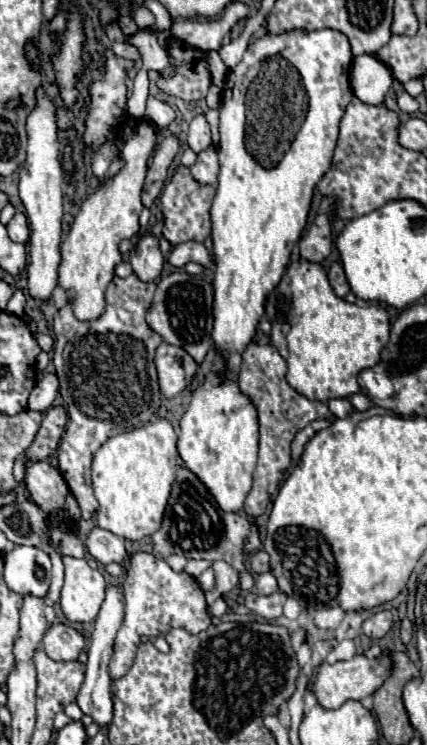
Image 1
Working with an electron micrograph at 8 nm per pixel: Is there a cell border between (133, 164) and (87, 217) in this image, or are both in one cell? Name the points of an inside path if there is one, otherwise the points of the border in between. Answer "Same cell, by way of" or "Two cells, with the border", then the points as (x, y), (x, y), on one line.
Same cell, by way of (110, 188)

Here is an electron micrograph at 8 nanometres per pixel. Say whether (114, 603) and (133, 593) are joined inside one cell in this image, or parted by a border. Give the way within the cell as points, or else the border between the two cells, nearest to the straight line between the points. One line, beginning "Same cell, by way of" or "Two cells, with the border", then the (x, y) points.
Two cells, with the border (111, 680), (109, 664), (112, 658), (114, 641), (122, 626), (125, 615), (125, 600), (120, 583)

